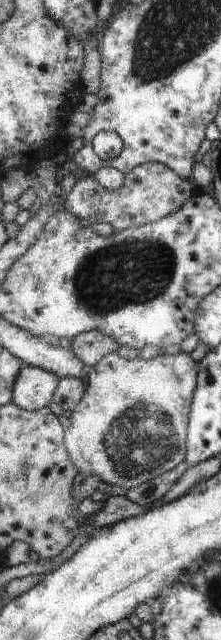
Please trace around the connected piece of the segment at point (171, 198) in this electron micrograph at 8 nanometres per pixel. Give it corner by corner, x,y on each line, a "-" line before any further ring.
152,162
140,165
137,169
132,170
132,173
126,175
125,184
119,190
106,191
106,188
98,180
95,180
94,175
87,174
74,184
74,188
70,190
69,194
64,194
63,196
65,199
64,209
70,211
79,220
88,220
97,216
99,222
110,223
115,230
121,230
131,225
144,225
145,223
152,223
160,218
168,217
181,209
182,202
187,202
193,195
190,180
182,179
163,163

